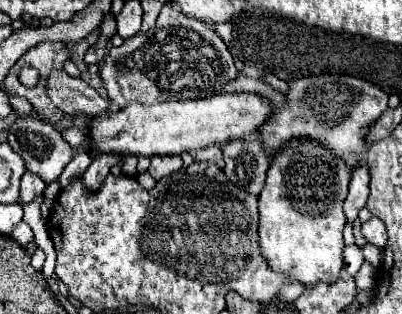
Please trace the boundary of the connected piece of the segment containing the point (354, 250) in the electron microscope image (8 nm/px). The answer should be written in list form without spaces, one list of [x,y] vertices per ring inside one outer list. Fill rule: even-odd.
[[[354,244],[354,246],[346,246],[344,248],[344,272],[348,276],[354,276],[358,272],[358,268],[362,266],[364,262],[364,256],[362,256],[362,250]]]

